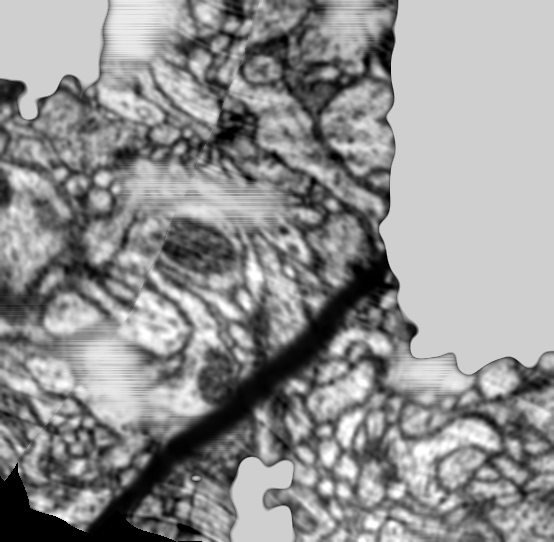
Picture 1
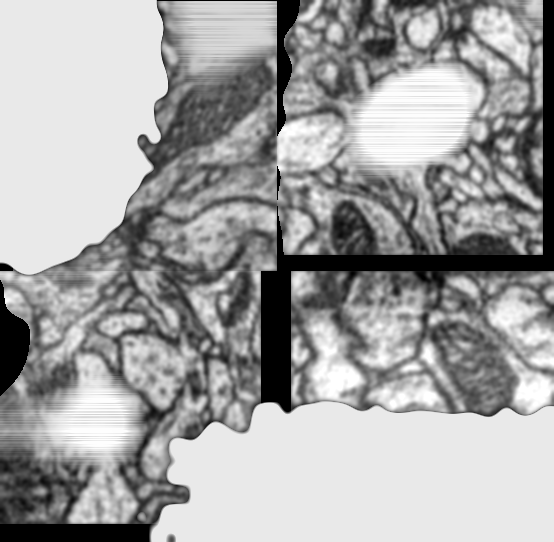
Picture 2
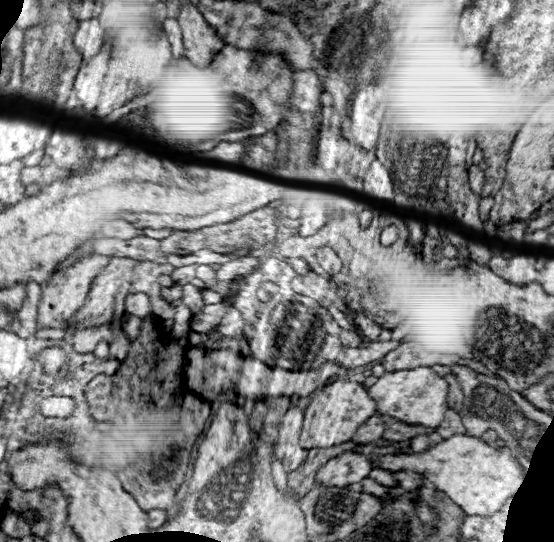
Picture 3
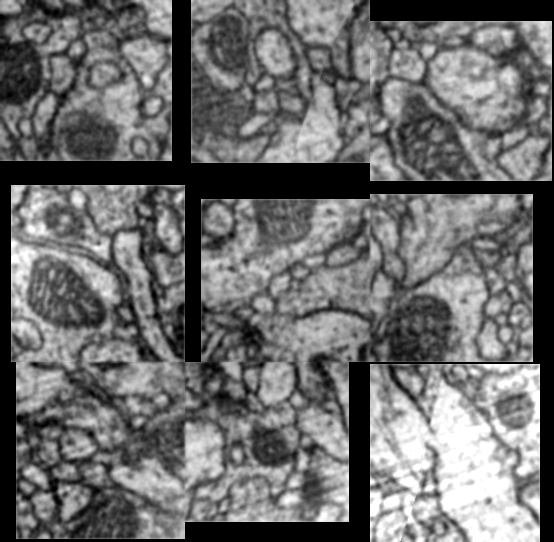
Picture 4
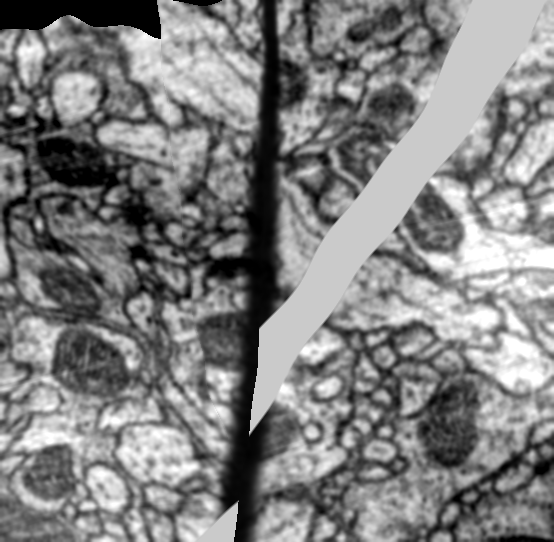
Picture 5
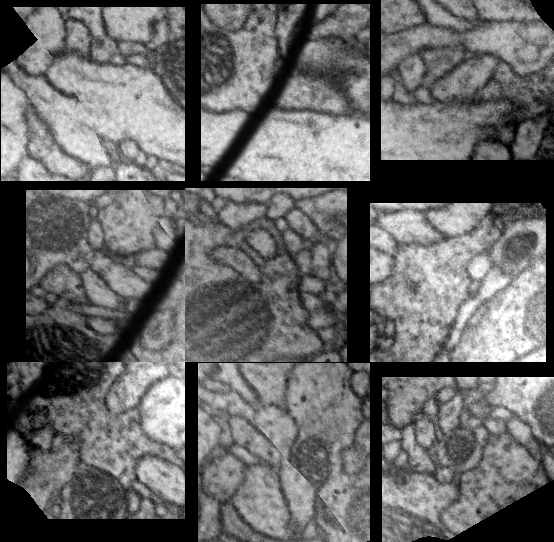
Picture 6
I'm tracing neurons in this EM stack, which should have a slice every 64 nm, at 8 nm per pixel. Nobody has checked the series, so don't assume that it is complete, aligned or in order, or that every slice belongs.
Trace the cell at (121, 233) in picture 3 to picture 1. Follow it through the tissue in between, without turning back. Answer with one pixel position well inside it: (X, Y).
(261, 69)

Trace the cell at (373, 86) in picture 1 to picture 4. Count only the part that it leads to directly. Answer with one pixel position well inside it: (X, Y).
(374, 156)

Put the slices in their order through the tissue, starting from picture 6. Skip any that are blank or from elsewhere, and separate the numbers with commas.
6, 5, 4, 3, 2, 1

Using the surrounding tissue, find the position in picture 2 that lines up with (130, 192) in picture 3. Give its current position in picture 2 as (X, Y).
(333, 358)

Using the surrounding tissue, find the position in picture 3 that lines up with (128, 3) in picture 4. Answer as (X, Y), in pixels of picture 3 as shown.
(266, 210)

